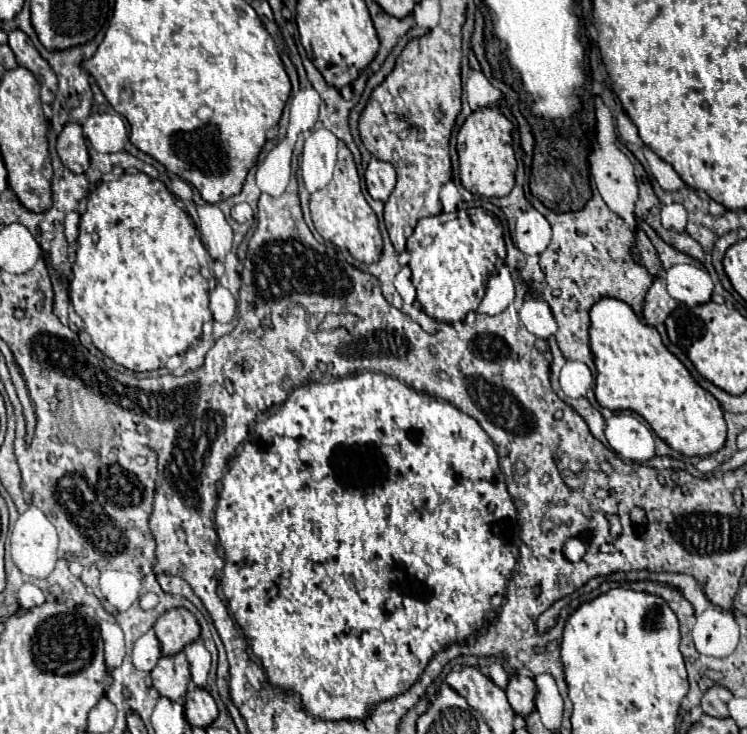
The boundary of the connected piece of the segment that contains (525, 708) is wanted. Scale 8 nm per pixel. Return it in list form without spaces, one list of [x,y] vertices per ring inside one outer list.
[[[522,674],[512,676],[508,682],[508,688],[506,688],[506,696],[508,696],[512,710],[518,716],[526,718],[534,710],[534,696],[536,696],[534,680],[528,676],[522,676]]]

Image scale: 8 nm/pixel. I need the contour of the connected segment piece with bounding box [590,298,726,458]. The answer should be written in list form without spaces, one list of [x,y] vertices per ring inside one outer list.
[[[602,298],[596,302],[590,310],[590,320],[590,350],[598,370],[594,392],[600,406],[610,410],[632,410],[640,414],[672,450],[688,458],[714,454],[726,444],[726,422],[718,400],[692,378],[692,374],[674,354],[666,350],[656,328],[644,324],[628,304],[614,298]]]

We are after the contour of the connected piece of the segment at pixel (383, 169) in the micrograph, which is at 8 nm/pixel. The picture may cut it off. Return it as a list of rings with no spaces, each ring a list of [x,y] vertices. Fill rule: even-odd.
[[[378,158],[370,160],[364,178],[366,178],[366,188],[368,188],[370,196],[380,202],[386,202],[396,186],[394,166],[390,162],[384,162]]]

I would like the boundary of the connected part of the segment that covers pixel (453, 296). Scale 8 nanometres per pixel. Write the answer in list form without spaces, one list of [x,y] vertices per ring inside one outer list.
[[[468,208],[458,212],[442,212],[438,216],[422,218],[418,220],[418,226],[414,228],[414,234],[406,242],[406,250],[410,254],[410,270],[412,270],[412,284],[416,288],[416,298],[420,300],[424,312],[440,322],[452,324],[458,320],[464,320],[468,312],[476,312],[478,304],[482,302],[486,284],[498,268],[504,266],[506,260],[506,246],[502,238],[502,224],[496,220],[496,216],[482,208]]]

